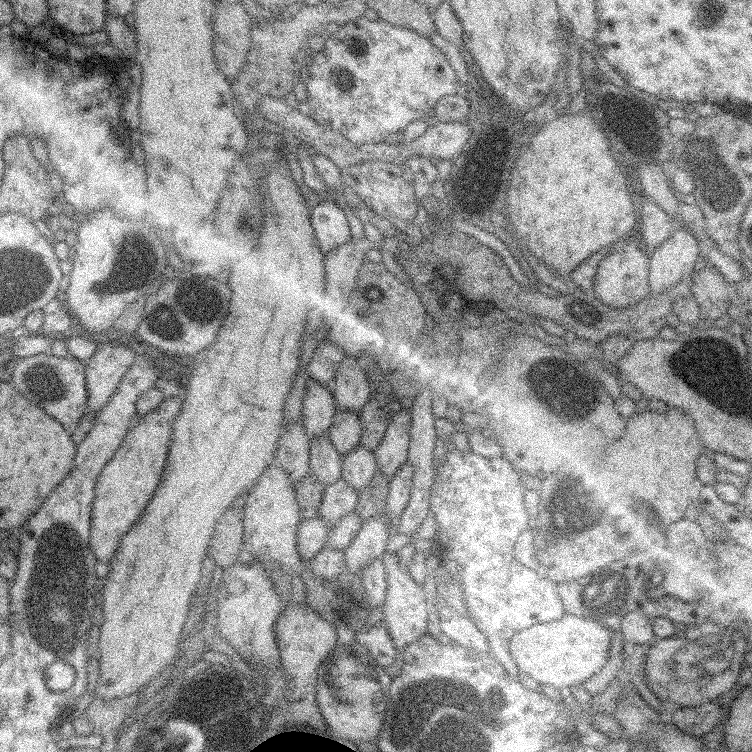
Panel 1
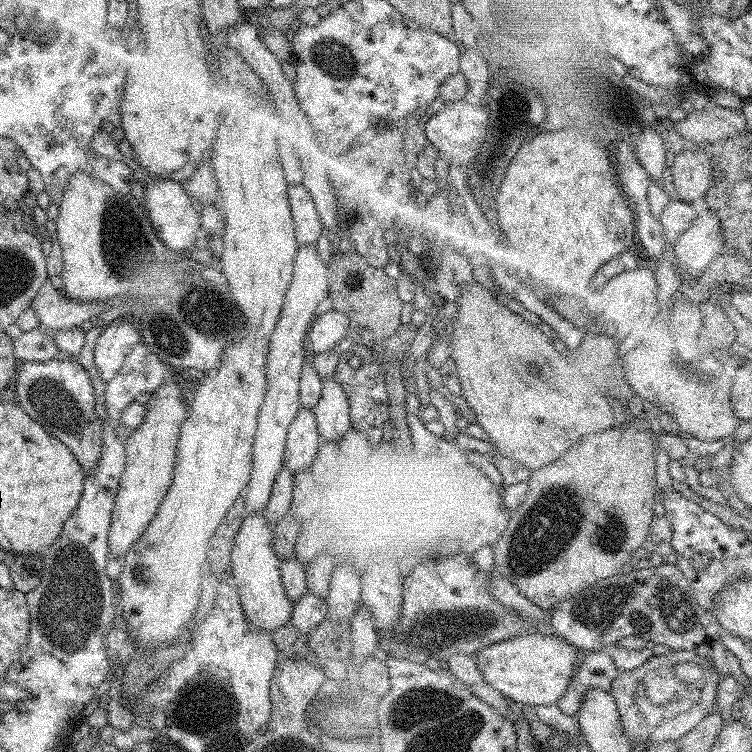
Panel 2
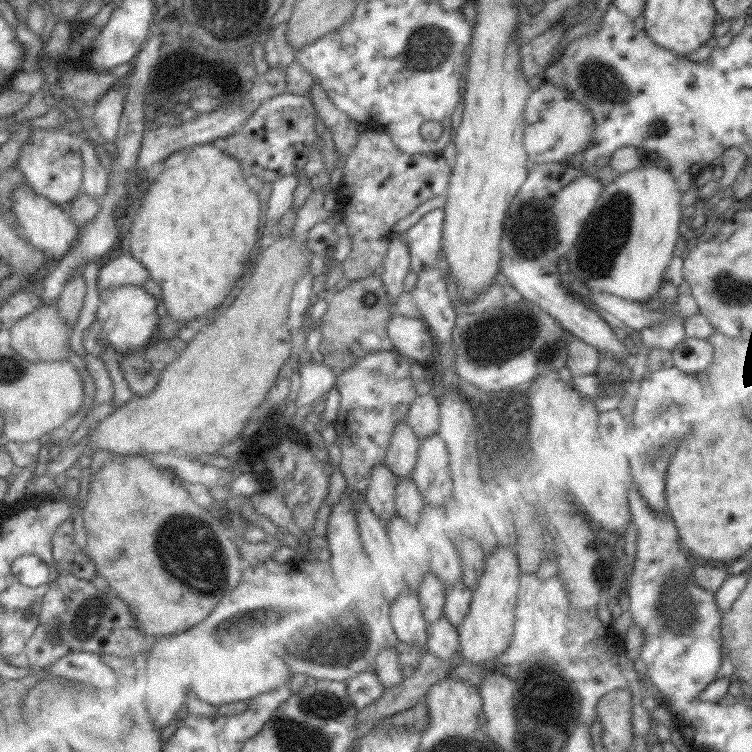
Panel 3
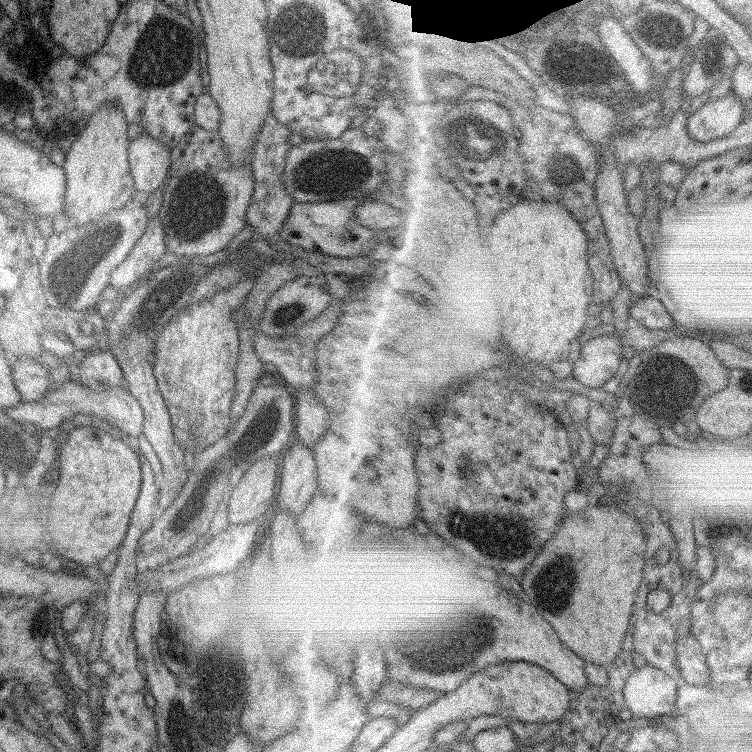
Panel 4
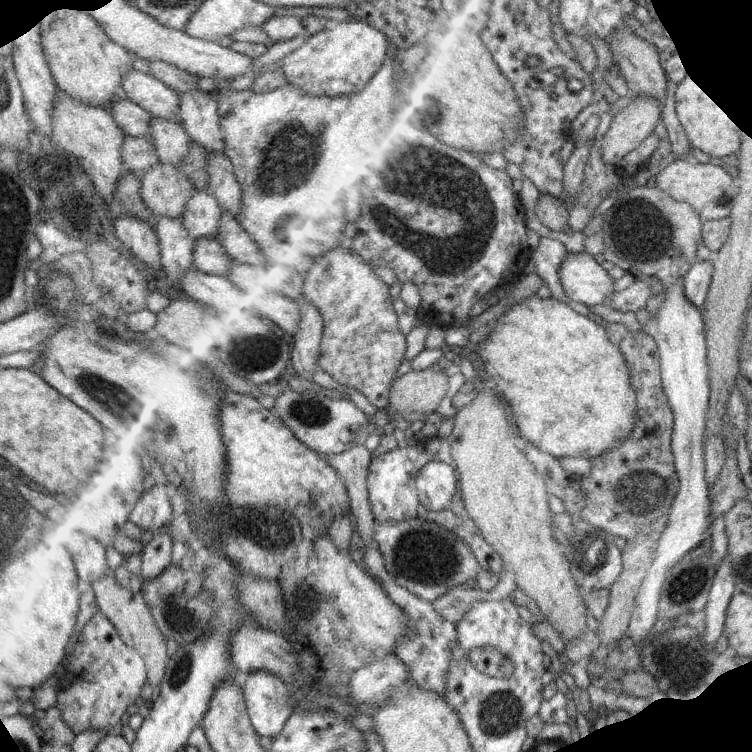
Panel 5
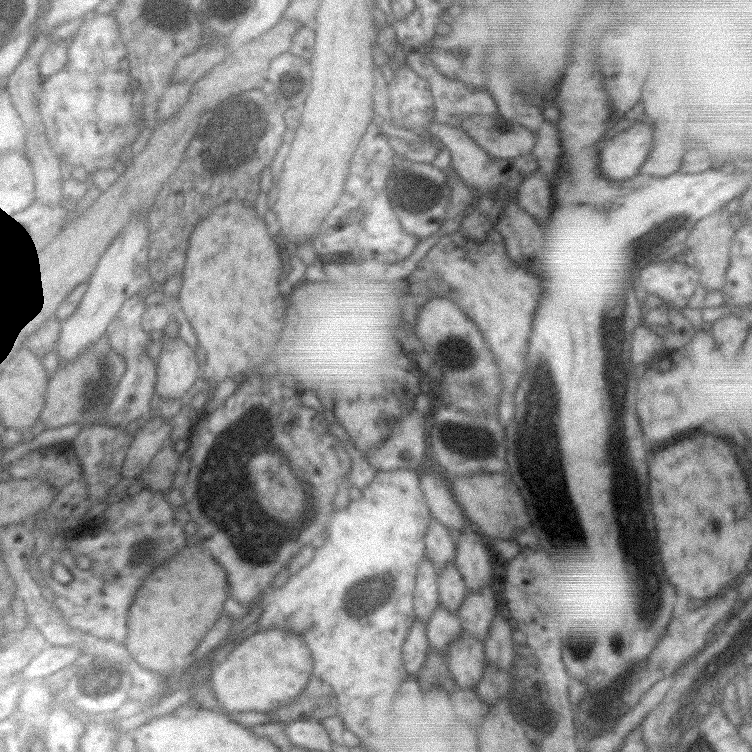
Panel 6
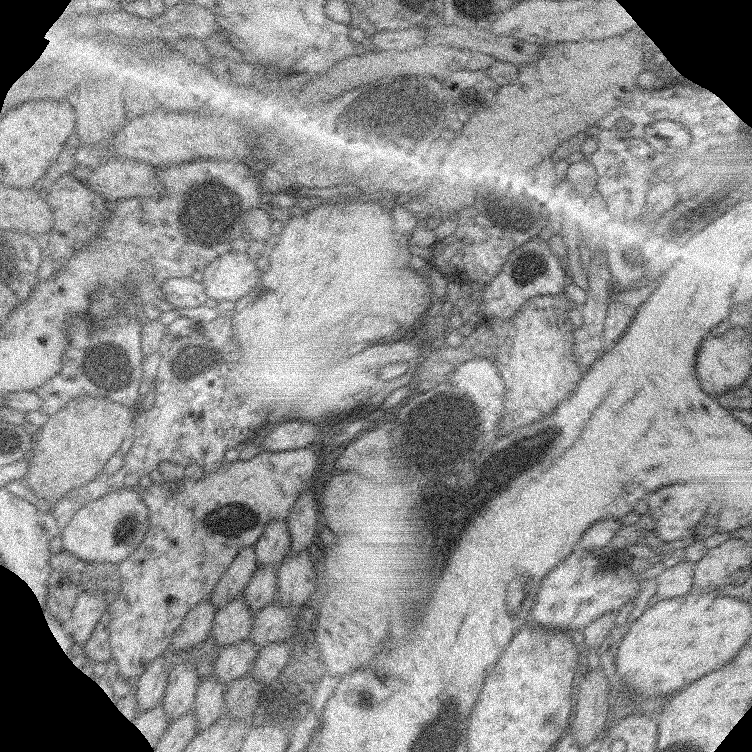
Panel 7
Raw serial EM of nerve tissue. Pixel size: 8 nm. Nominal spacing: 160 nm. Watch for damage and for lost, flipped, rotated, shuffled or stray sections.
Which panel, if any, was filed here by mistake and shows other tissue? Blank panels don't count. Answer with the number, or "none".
none

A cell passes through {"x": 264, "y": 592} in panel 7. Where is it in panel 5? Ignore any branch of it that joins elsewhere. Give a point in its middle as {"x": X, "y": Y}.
{"x": 208, "y": 257}

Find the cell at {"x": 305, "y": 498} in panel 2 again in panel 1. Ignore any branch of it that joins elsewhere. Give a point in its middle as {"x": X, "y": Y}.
{"x": 326, "y": 463}

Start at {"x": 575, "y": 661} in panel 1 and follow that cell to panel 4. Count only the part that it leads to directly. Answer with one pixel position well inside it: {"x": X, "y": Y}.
{"x": 522, "y": 691}

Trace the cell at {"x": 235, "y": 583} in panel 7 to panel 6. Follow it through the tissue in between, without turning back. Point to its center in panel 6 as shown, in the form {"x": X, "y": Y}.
{"x": 426, "y": 599}

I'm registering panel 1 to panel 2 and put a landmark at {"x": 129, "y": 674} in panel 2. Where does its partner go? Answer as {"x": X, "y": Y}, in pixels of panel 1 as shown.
{"x": 123, "y": 672}

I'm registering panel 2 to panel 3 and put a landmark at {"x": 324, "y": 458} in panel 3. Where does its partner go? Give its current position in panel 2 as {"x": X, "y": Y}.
{"x": 407, "y": 448}

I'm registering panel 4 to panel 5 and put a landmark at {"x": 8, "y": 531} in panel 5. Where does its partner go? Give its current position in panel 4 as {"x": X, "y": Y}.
{"x": 17, "y": 434}

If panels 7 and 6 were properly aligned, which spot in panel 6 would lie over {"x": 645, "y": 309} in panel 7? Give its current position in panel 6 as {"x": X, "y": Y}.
{"x": 547, "y": 155}

